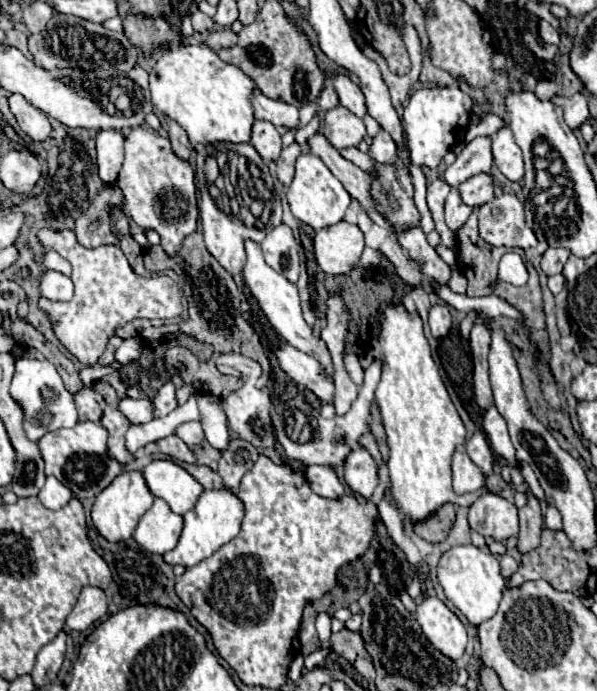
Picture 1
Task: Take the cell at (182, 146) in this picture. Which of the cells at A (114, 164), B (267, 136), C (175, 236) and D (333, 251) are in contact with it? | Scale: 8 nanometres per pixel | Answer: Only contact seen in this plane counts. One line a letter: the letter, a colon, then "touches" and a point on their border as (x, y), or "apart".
A: apart
B: apart
C: touches (176, 152)
D: apart

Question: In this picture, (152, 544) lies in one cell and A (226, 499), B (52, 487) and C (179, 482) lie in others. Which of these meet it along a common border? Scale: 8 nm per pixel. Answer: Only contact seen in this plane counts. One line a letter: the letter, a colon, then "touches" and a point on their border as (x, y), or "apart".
A: touches (179, 538)
B: apart
C: touches (169, 506)

